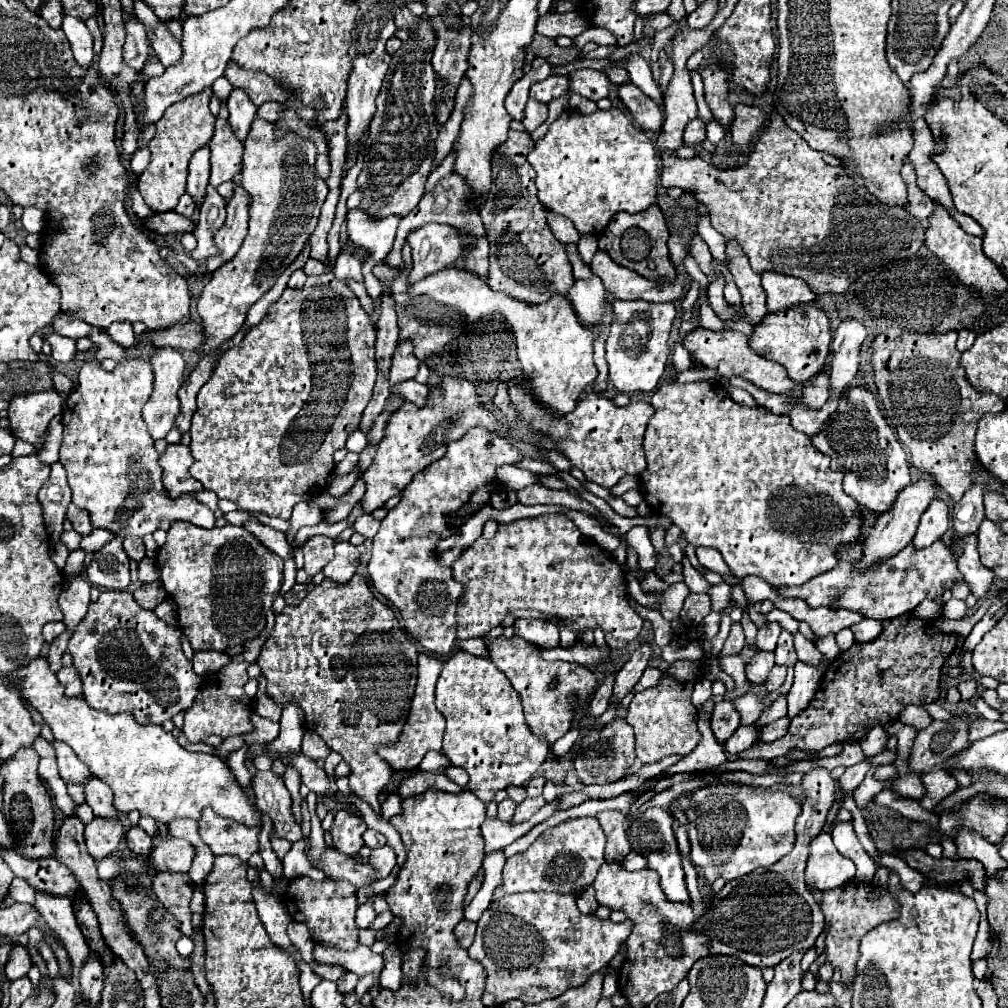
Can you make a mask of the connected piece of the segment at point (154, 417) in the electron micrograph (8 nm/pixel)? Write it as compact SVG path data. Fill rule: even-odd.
M158 348L150 358L154 368L154 392L150 400L144 404L144 422L148 434L158 440L166 438L166 434L174 426L174 418L178 416L178 388L182 386L186 362L182 354L174 348Z

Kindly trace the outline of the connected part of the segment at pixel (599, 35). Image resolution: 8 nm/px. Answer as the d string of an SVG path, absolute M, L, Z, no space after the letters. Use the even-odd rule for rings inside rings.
M588 28L584 34L580 34L578 38L574 38L574 44L576 44L576 50L582 50L582 46L586 42L596 42L600 46L618 46L614 36L610 36L610 32L602 30L602 28Z

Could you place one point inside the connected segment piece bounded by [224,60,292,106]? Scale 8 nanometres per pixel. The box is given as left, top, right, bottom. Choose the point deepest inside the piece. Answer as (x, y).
(261, 88)

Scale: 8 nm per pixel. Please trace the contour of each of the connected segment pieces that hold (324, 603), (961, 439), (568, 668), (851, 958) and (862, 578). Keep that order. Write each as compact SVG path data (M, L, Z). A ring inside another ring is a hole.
M358 574L342 586L324 580L320 586L310 590L298 606L284 606L276 616L274 630L262 646L258 666L268 680L266 690L270 698L280 706L294 702L304 710L306 726L350 764L350 792L368 802L370 808L380 814L378 794L386 788L394 772L384 760L380 760L376 746L394 744L398 740L414 696L418 666L418 650L406 630L402 630L398 614L384 606Z
M900 332L896 338L888 338L880 334L872 342L872 366L874 366L874 380L878 386L880 400L884 404L886 420L890 428L896 432L900 442L910 450L912 464L932 474L938 488L942 488L954 502L958 502L966 490L972 488L972 470L974 460L974 436L978 430L978 420L986 412L1002 412L1006 410L1006 402L998 400L998 396L982 396L982 392L974 392L970 384L966 384L966 372L960 368L960 352L956 350L956 332L948 334L906 334Z
M498 636L492 644L488 644L490 660L510 678L514 690L522 698L524 716L530 726L530 730L536 736L544 736L550 744L554 744L558 738L562 738L576 716L576 710L580 710L578 702L584 702L590 698L590 694L596 688L594 674L574 662L546 662L540 658L540 652L534 644L528 644L526 640L512 636L504 638Z
M850 882L850 884L844 884L842 888L824 892L820 908L826 918L826 960L836 970L840 970L842 986L850 988L854 978L858 976L856 962L860 958L860 950L858 950L860 938L866 932L870 932L872 928L876 928L878 924L898 918L898 902L890 894L878 896L874 882L870 882L870 884Z
M862 516L862 538L854 546L842 546L840 548L840 562L834 570L824 572L806 584L798 588L780 588L778 592L786 598L802 598L808 606L840 606L852 612L862 614L864 618L872 620L890 620L900 614L906 614L908 610L916 608L924 598L936 598L942 596L944 590L952 588L956 582L962 580L962 574L954 562L954 556L948 546L944 546L942 540L934 542L928 548L914 550L912 544L898 552L898 556L878 564L878 568L870 568L868 572L858 572L854 568L854 562L862 558L862 546L864 538L870 532L874 524L872 516Z

